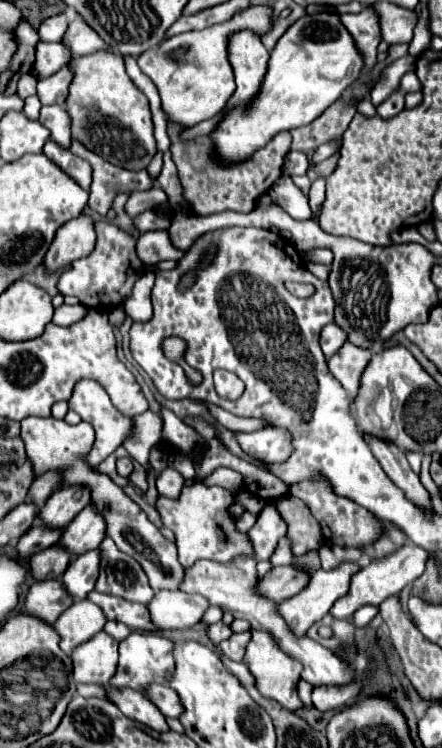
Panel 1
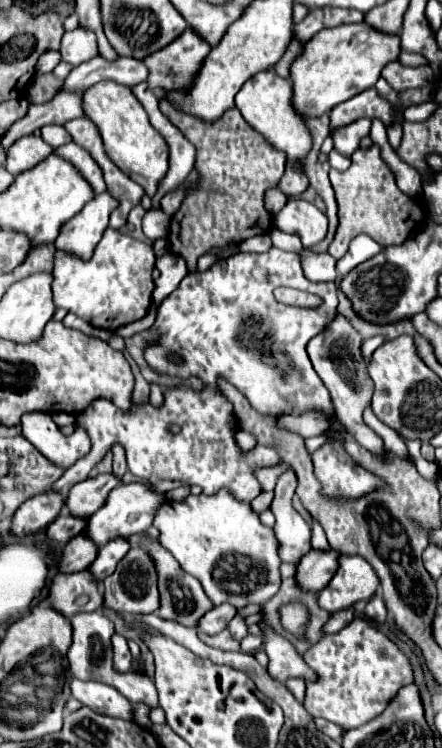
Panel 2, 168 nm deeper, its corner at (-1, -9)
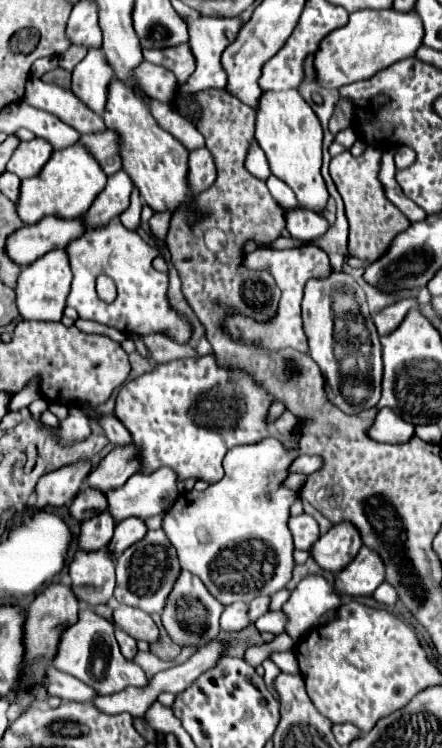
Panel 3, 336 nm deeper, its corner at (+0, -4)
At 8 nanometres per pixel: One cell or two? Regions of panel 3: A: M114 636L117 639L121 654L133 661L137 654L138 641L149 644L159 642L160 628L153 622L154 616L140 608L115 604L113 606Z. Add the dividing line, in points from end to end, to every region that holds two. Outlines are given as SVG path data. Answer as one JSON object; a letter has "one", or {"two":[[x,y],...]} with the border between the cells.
{"A":{"two":[[114,627],[120,627],[137,641]]}}

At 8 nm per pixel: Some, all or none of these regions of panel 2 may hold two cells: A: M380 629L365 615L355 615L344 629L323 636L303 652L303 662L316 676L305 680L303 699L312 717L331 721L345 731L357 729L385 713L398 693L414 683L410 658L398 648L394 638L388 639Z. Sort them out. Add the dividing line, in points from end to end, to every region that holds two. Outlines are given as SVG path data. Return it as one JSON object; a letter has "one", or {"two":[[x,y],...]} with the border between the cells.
{"A":"one"}

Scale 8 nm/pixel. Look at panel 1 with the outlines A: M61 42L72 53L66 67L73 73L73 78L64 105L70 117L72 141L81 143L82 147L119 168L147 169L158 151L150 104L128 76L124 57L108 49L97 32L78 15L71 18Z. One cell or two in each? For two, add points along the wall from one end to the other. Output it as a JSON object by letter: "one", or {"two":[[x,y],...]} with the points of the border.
{"A":{"two":[[108,49],[101,48],[92,53],[72,57]]}}

